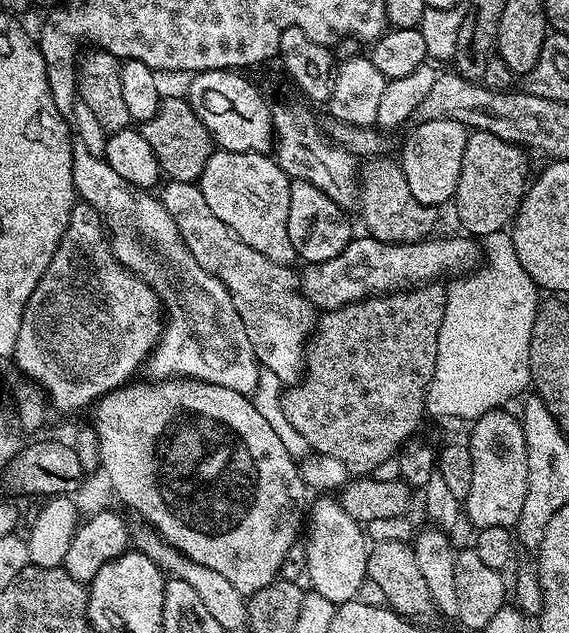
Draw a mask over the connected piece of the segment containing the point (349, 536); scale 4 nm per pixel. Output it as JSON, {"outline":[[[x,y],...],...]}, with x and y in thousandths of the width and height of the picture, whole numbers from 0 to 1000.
{"outline":[[[561,784],[540,806],[536,834],[538,915],[545,916],[548,934],[578,946],[591,957],[626,946],[634,923],[643,921],[649,856],[624,820],[615,818],[601,796],[582,784]]]}

